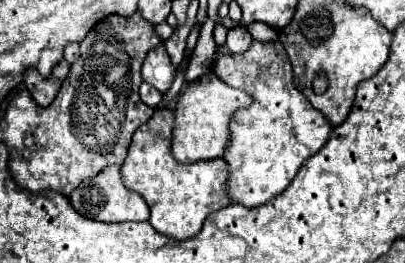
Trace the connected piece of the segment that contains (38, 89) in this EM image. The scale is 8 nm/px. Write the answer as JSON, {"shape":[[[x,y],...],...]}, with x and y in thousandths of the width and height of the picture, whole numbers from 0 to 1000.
{"shape":[[[151,228],[151,236],[131,259],[131,274],[126,274],[121,297],[106,297],[86,259],[72,259],[72,266],[62,274],[62,304],[57,304],[57,312],[62,312],[62,327],[72,335],[81,380],[86,380],[96,403],[116,411],[116,403],[136,380],[136,365],[141,365],[141,350],[146,350],[146,335],[151,335],[156,304],[165,297],[165,281],[170,281],[170,236],[165,236],[165,228]]]}

